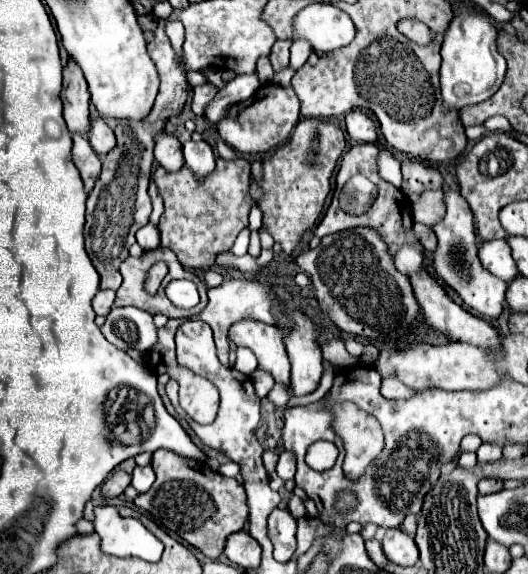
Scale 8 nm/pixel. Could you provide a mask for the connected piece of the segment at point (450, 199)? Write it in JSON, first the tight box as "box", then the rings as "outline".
{"box":[433,190,507,318],"outline":[[[449,190],[445,192],[445,204],[447,204],[445,218],[433,226],[433,232],[437,234],[437,250],[433,252],[433,268],[437,280],[455,290],[463,300],[463,304],[469,306],[471,310],[477,310],[487,318],[497,318],[503,310],[507,284],[481,266],[481,260],[477,256],[477,234],[473,226],[473,212],[465,202],[465,198],[461,198],[459,192]]]}

